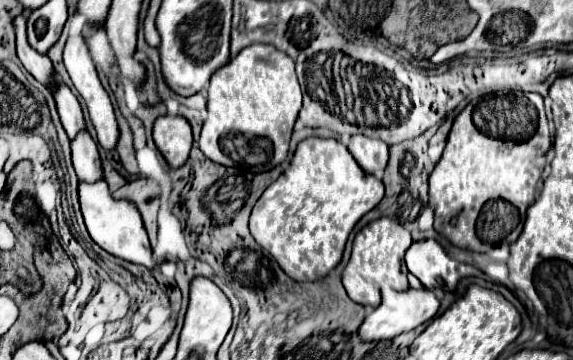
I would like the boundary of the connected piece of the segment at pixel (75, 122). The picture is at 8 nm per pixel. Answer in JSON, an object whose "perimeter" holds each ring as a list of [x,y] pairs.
{"perimeter":[[[59,85],[59,91],[53,97],[57,103],[57,111],[59,111],[63,129],[67,131],[69,139],[75,139],[77,133],[85,131],[85,117],[83,117],[77,97],[71,93],[71,89],[67,85]]]}

